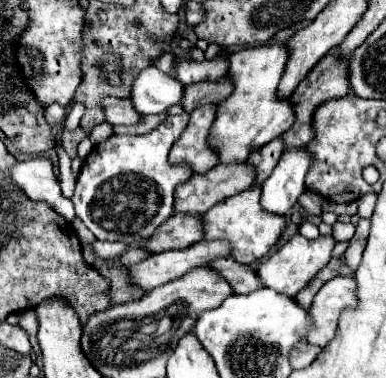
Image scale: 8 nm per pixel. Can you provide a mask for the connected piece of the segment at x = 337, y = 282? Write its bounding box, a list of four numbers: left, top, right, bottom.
[307,276,357,348]

